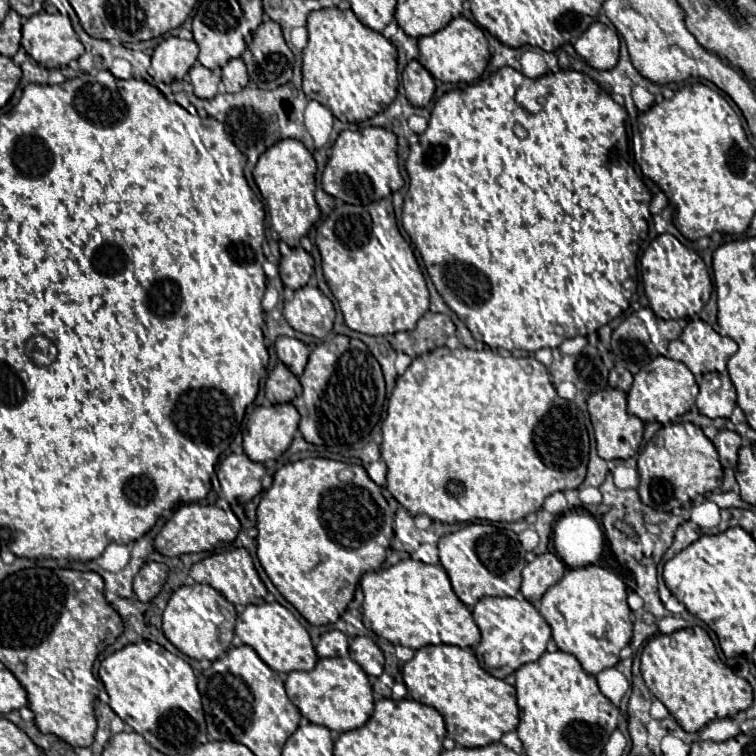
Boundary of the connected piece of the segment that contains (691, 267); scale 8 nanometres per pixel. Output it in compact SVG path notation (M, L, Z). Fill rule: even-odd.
M661 234L651 242L641 258L641 274L649 306L663 320L667 320L667 314L673 320L697 314L709 302L713 291L711 276L701 256L695 250L685 248L671 234Z

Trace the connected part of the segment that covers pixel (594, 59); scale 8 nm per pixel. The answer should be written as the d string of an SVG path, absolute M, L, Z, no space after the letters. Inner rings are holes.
M595 22L575 42L581 60L597 70L613 70L619 62L619 36L613 28Z

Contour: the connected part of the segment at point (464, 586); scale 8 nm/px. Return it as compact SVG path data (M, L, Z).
M467 524L465 528L451 532L439 540L441 564L449 574L455 594L467 606L475 606L477 600L481 600L483 596L517 596L521 588L521 570L527 564L525 556L527 556L527 550L521 546L517 534L511 530L501 530L493 524Z

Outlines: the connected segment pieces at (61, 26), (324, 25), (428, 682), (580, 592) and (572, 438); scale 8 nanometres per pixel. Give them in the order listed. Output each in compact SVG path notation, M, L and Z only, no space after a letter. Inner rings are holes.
M39 12L23 20L21 46L25 52L45 68L63 68L83 54L69 16Z
M325 8L307 18L309 42L303 50L303 92L327 106L341 122L365 122L397 96L397 50L379 32L367 28L351 10Z
M439 644L415 650L415 656L403 666L403 682L409 698L433 706L445 718L447 736L459 746L489 746L499 742L503 734L513 732L519 724L515 688L487 674L477 658L459 646Z
M601 566L569 568L563 580L545 592L539 612L551 626L559 650L573 654L583 670L593 676L615 666L621 648L631 642L633 612L627 604L627 588L619 576Z
M447 346L437 348L429 354L421 354L411 362L405 374L397 378L395 390L387 402L387 418L383 420L381 430L383 430L381 458L387 464L387 490L411 516L425 514L431 520L439 520L443 524L457 524L457 522L471 522L471 520L491 520L491 522L523 520L529 514L541 510L545 498L551 496L553 492L579 488L587 474L589 436L585 426L577 420L577 406L555 392L549 370L543 364L539 364L533 356L513 358L513 356L495 354L491 350L481 350L481 352L471 348L451 350Z

